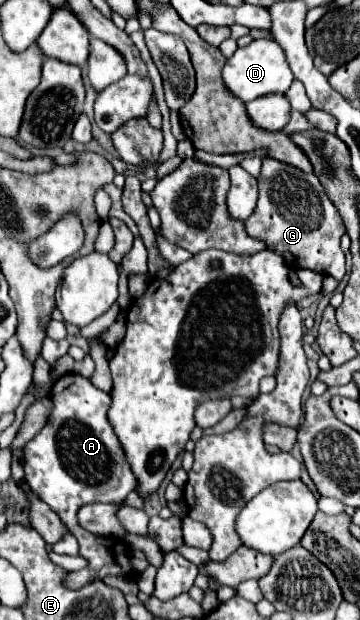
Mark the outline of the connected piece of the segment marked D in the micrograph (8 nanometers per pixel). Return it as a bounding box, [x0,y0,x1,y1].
[222,38,294,102]

